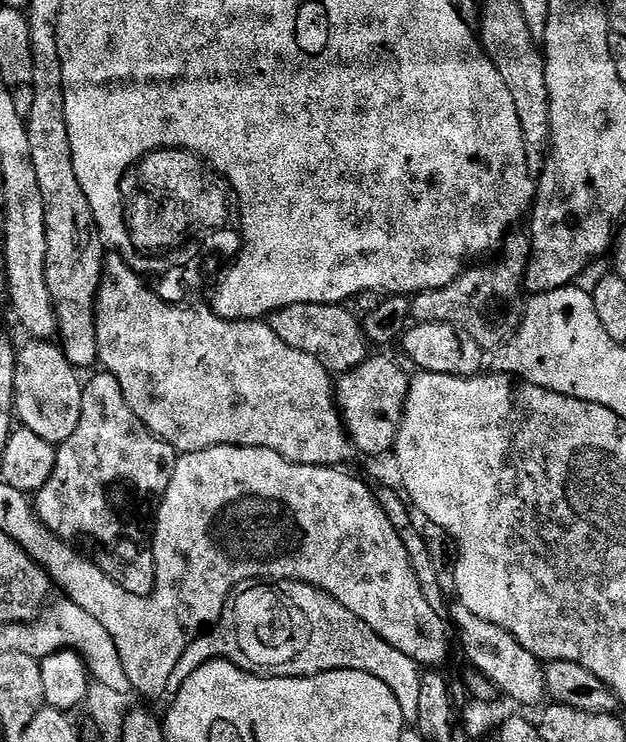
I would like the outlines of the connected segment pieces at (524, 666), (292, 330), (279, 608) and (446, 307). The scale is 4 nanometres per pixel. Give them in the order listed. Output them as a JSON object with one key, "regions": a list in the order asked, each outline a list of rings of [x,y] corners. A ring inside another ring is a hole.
{"regions":[[[[456,602],[450,608],[450,624],[460,635],[462,643],[468,647],[468,660],[479,675],[485,676],[492,683],[493,689],[504,696],[509,696],[516,704],[545,703],[548,691],[544,677],[544,664],[526,646],[514,638],[502,626],[494,626],[494,622],[486,622],[486,618],[478,618],[478,614],[470,614],[466,606]],[[456,627],[456,628],[455,628]]],[[[295,304],[279,308],[277,312],[267,317],[266,322],[278,338],[286,342],[286,346],[294,346],[294,350],[302,350],[302,354],[310,354],[322,362],[326,371],[333,374],[343,374],[354,370],[370,355],[368,339],[364,337],[364,326],[361,317],[351,307],[344,304]]],[[[297,580],[252,582],[233,592],[228,598],[228,604],[225,606],[220,619],[211,625],[207,631],[196,637],[196,641],[186,650],[186,654],[182,654],[182,662],[178,662],[178,666],[174,666],[174,674],[170,674],[170,689],[175,690],[183,686],[186,678],[190,678],[190,674],[194,674],[194,670],[198,670],[196,664],[202,666],[211,660],[228,660],[232,664],[237,664],[242,670],[252,672],[256,676],[273,676],[274,678],[298,678],[299,676],[317,676],[320,672],[333,672],[334,670],[358,670],[362,674],[370,674],[374,678],[378,678],[378,682],[386,682],[386,686],[390,686],[391,692],[394,693],[394,698],[398,698],[398,706],[402,706],[402,714],[405,721],[415,722],[418,718],[419,685],[422,675],[421,665],[416,664],[414,658],[406,658],[406,654],[402,654],[402,650],[394,650],[394,646],[390,646],[390,642],[378,638],[378,634],[374,634],[374,630],[370,630],[370,626],[366,626],[366,622],[354,618],[354,614],[350,614],[350,610],[346,610],[346,606],[342,606],[342,602],[338,602],[330,594],[326,594],[314,586],[303,584]]],[[[515,232],[503,241],[497,264],[488,264],[485,268],[469,267],[444,288],[419,293],[412,300],[412,320],[417,324],[449,324],[461,328],[470,334],[470,338],[474,338],[474,342],[478,342],[480,348],[499,349],[520,329],[526,307],[524,275],[528,269],[528,259],[532,256],[532,241],[525,233],[523,236]]]]}

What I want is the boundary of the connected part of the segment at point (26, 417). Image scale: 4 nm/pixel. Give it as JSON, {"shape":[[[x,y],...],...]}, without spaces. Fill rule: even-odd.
{"shape":[[[29,339],[28,345],[22,347],[16,354],[16,373],[14,374],[14,386],[16,387],[16,416],[23,427],[34,430],[38,438],[46,438],[46,442],[59,445],[74,434],[78,427],[78,418],[82,414],[82,376],[72,363],[66,358],[64,349],[59,343],[52,340]]]}

